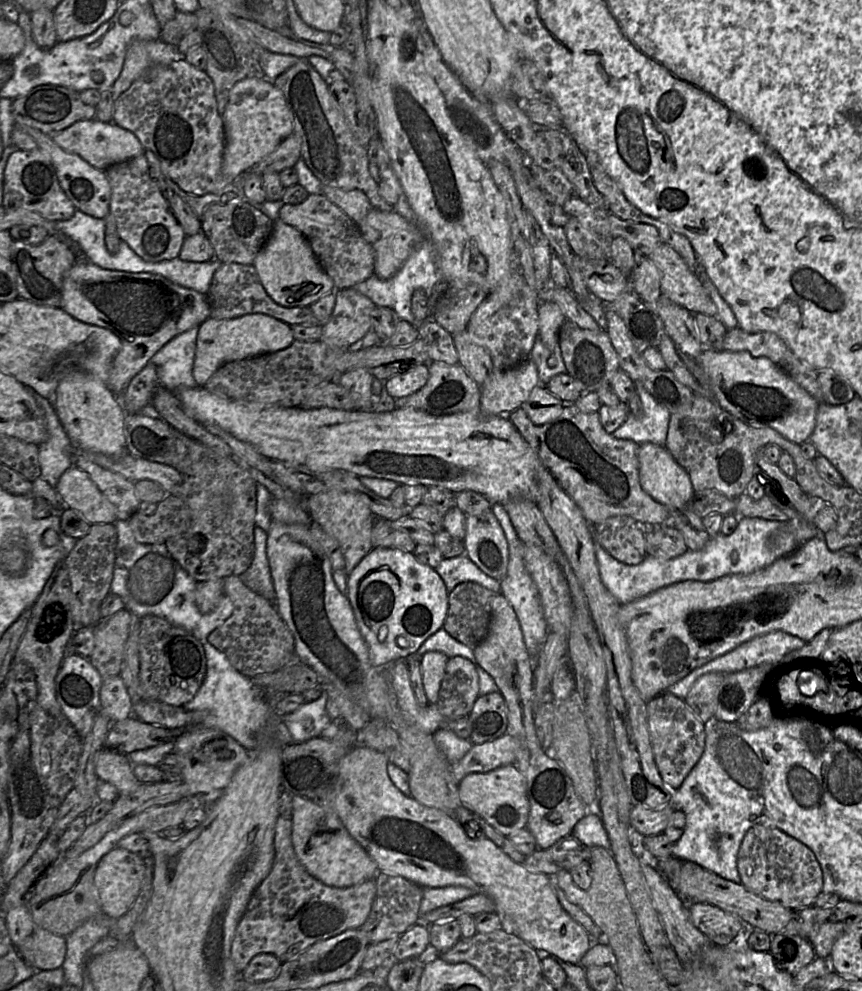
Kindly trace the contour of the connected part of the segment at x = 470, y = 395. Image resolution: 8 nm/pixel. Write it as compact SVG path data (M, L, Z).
M429 362L426 384L415 393L396 399L397 408L414 408L432 416L446 416L463 412L477 412L481 404L481 387L468 375L460 364Z

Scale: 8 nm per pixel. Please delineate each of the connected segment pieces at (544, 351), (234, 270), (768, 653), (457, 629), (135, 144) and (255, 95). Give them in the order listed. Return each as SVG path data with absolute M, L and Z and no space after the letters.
M536 338L530 358L536 365L540 385L545 386L553 376L566 372L559 347L559 339L552 348L547 348Z
M224 263L213 275L208 301L210 317L232 319L240 316L261 313L274 317L290 326L295 324L319 325L322 323L314 316L309 307L284 307L277 304L265 291L256 269L252 264Z
M774 631L764 635L754 637L753 639L744 642L730 652L708 662L707 664L693 670L686 677L670 686L666 691L684 699L695 681L702 675L709 672L720 672L730 674L739 672L745 669L753 668L761 664L775 664L780 662L788 653L798 650L805 645L805 641L782 631Z
M476 582L459 583L448 595L448 612L442 628L457 641L471 648L475 648L487 635L491 619L492 600L496 594Z
M96 119L78 121L51 138L63 150L79 155L100 170L107 170L115 164L144 153L140 141L132 132L113 122L101 122Z
M249 77L231 89L222 115L225 132L224 158L221 171L213 185L213 192L225 193L244 172L272 153L294 132L292 113L283 93L264 77Z

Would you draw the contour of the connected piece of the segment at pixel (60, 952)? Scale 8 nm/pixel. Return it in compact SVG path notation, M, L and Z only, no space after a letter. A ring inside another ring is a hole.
M36 927L31 938L31 949L18 950L28 965L35 971L62 967L67 951L65 936Z

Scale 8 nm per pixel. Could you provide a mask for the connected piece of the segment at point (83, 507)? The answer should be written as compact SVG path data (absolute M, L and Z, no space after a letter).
M75 465L61 475L55 488L65 507L77 511L91 524L115 523L118 520L127 519L118 515L115 506L99 490L89 474Z

